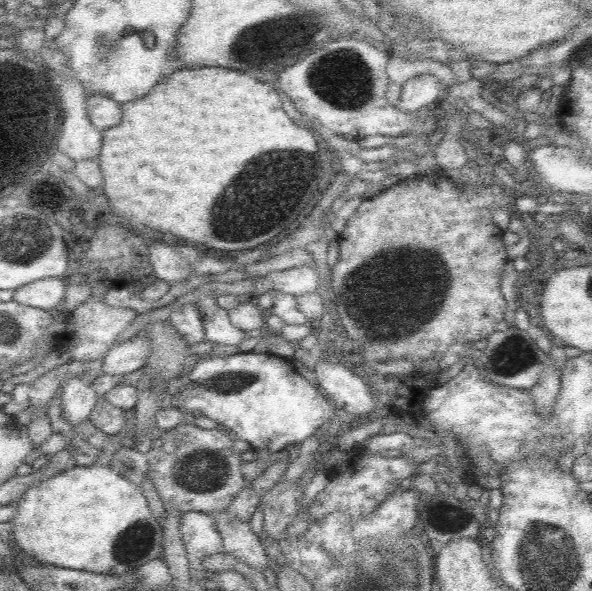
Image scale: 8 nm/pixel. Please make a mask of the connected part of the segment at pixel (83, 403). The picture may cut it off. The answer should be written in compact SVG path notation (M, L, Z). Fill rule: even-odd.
M76 375L62 385L62 416L77 429L85 420L96 417L93 408L99 399L91 378Z

